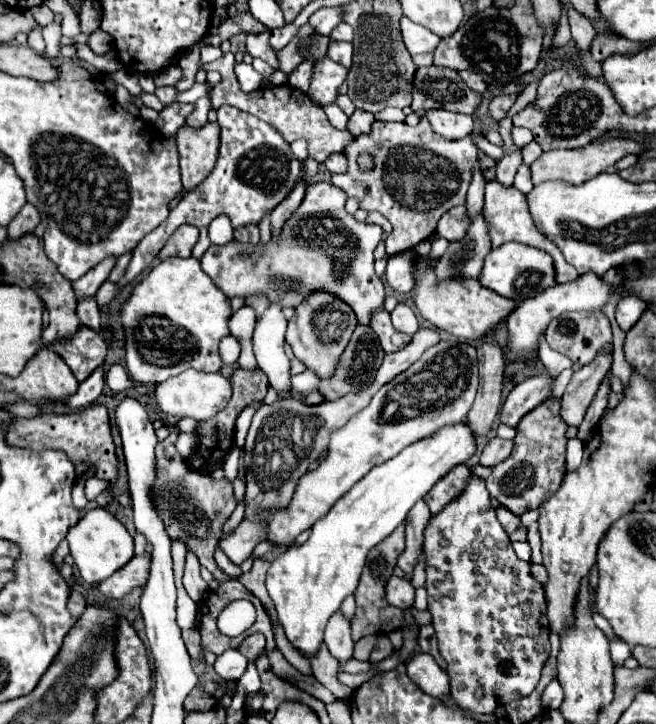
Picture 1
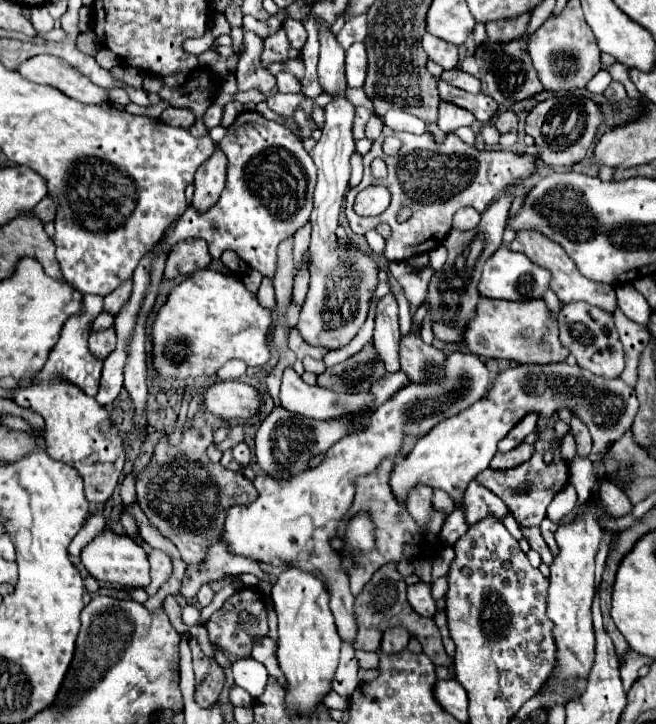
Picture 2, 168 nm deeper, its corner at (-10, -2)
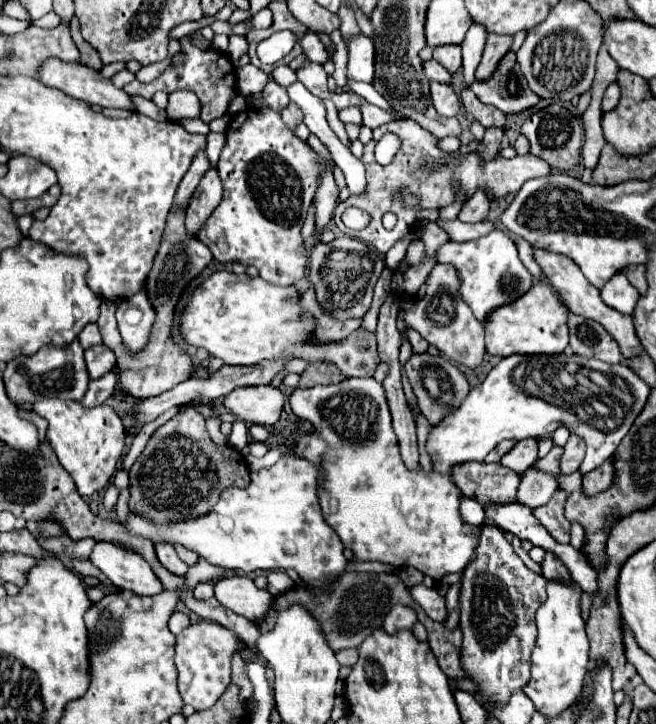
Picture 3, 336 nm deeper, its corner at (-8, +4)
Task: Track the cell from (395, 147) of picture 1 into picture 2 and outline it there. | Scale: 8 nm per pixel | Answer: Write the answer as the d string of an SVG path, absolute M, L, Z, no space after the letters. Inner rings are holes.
M385 128L383 134L373 142L371 150L363 156L365 174L361 184L351 188L345 196L347 200L347 220L349 228L363 236L367 230L375 228L379 222L387 222L393 230L393 236L387 240L385 258L387 260L409 260L415 254L423 254L429 250L435 250L447 232L451 230L451 218L453 214L463 206L473 206L475 210L483 212L503 190L509 190L511 186L521 184L523 178L531 176L535 172L535 158L533 156L521 156L505 150L477 150L467 146L457 134L447 134L443 142L437 142L431 132L425 132L421 136L409 134L409 132L393 132L391 128ZM387 136L395 136L401 140L401 150L395 156L383 154L383 140ZM373 158L383 158L389 166L389 174L383 180L375 180L369 172L369 164ZM369 184L381 184L387 186L391 192L391 204L389 208L375 216L375 218L363 218L353 210L355 196ZM403 208L411 208L413 214L409 220L399 222L397 214Z

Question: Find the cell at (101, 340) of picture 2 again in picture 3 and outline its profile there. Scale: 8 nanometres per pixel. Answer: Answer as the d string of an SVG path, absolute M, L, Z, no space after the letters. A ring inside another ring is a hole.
M103 344L87 348L85 350L85 362L87 362L87 372L89 372L91 380L97 380L97 378L105 376L107 372L115 370L115 356Z

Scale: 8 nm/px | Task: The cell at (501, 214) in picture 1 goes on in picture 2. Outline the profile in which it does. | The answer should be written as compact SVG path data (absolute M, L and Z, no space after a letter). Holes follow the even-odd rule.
M521 230L517 234L517 238L509 244L509 248L515 250L515 252L527 254L535 264L545 266L547 270L551 270L551 274L553 274L551 290L559 296L559 300L563 304L569 304L569 302L575 302L575 300L585 300L585 302L591 302L591 304L595 304L595 306L599 306L599 308L603 308L607 312L613 312L615 310L615 288L611 288L609 284L587 280L583 274L579 274L575 262L571 262L571 258L567 256L567 252L555 240L545 238L537 230Z

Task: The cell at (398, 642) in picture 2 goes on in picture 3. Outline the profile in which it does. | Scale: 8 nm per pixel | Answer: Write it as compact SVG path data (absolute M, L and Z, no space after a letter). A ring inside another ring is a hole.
M397 604L391 608L391 612L385 616L383 620L383 630L385 632L399 632L403 628L413 628L413 624L417 622L417 614L413 608L407 608L403 604Z

